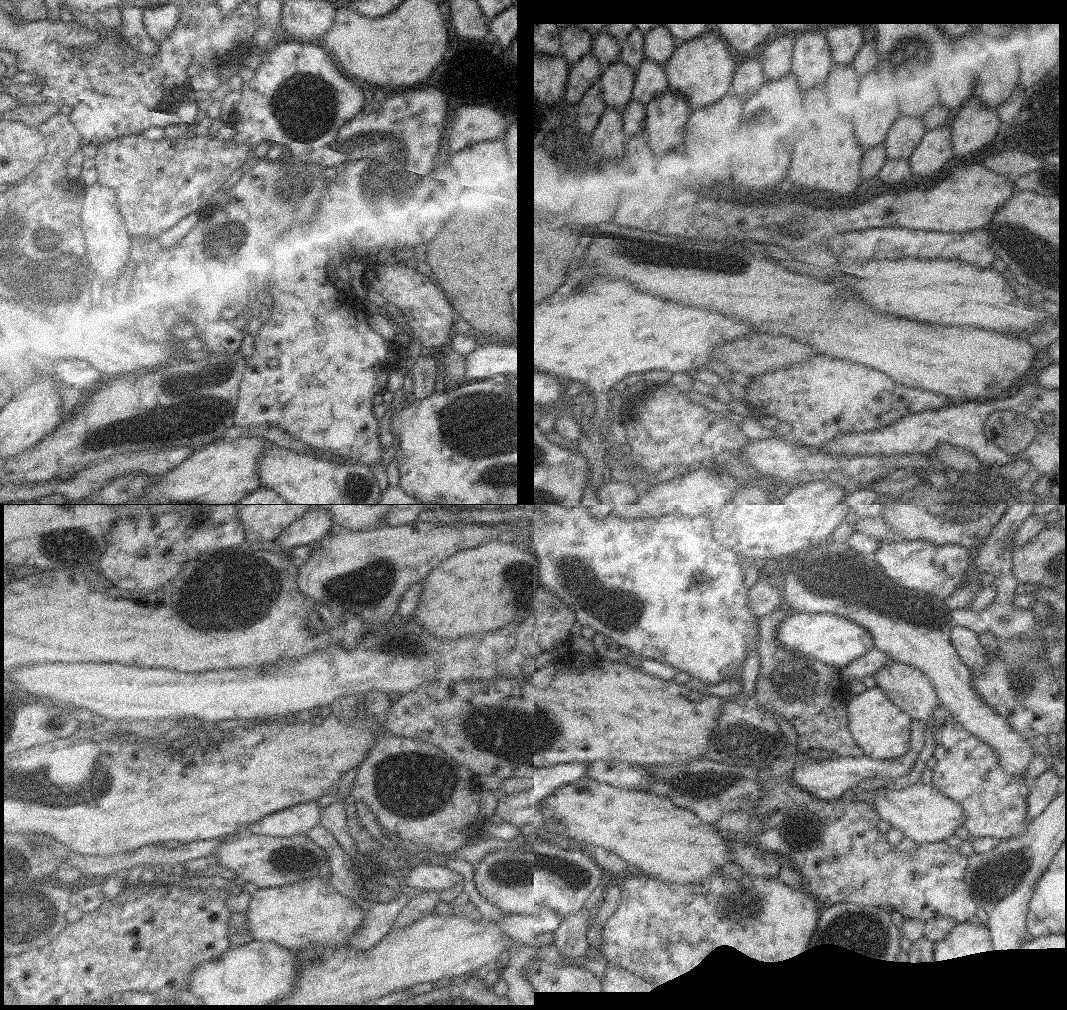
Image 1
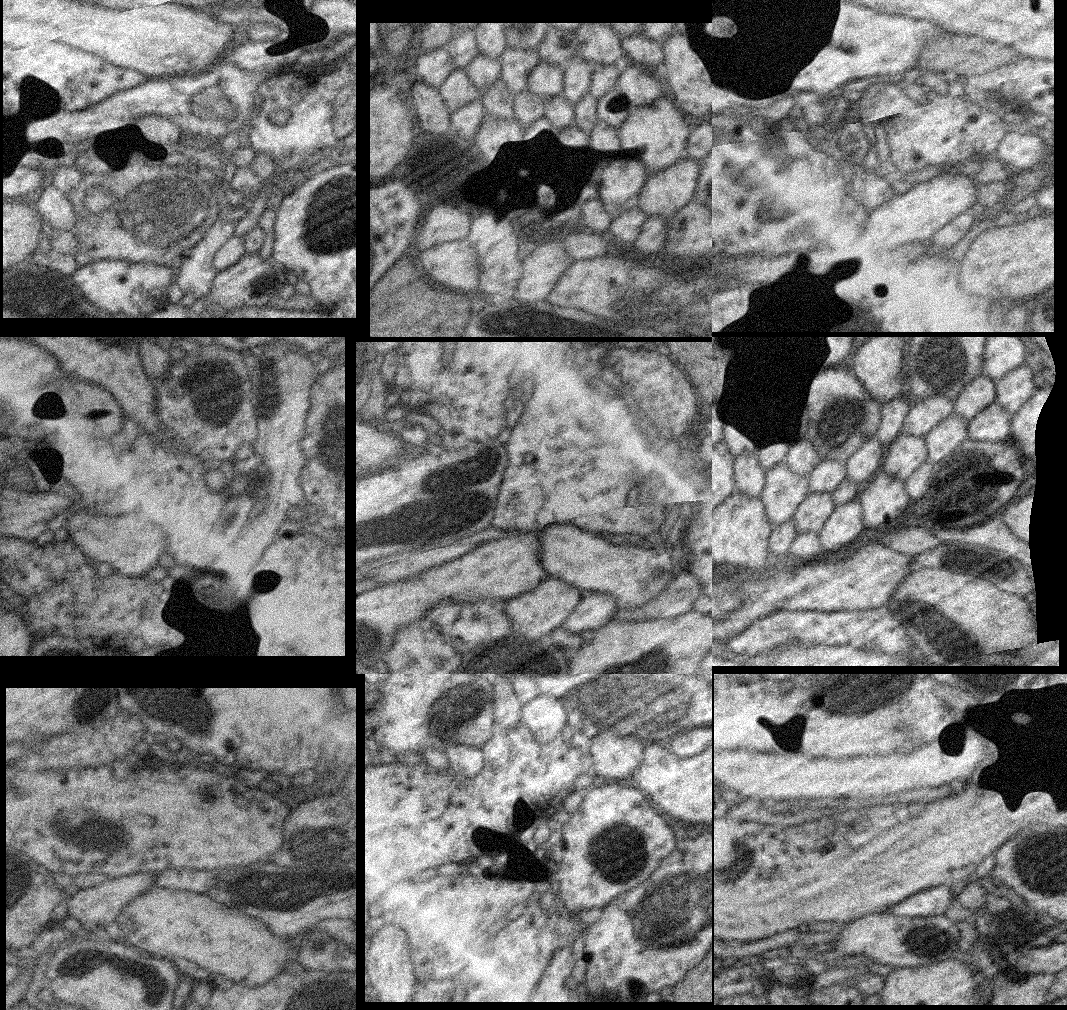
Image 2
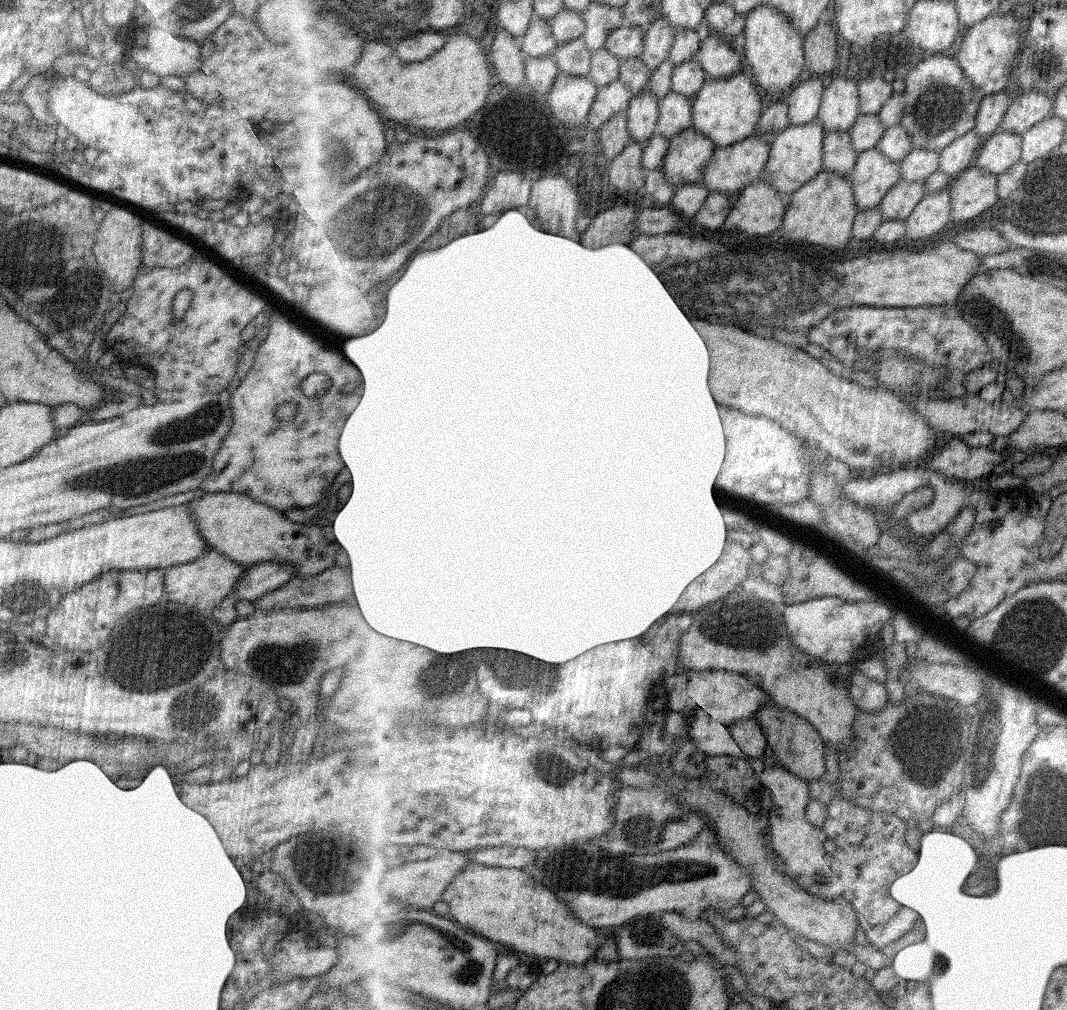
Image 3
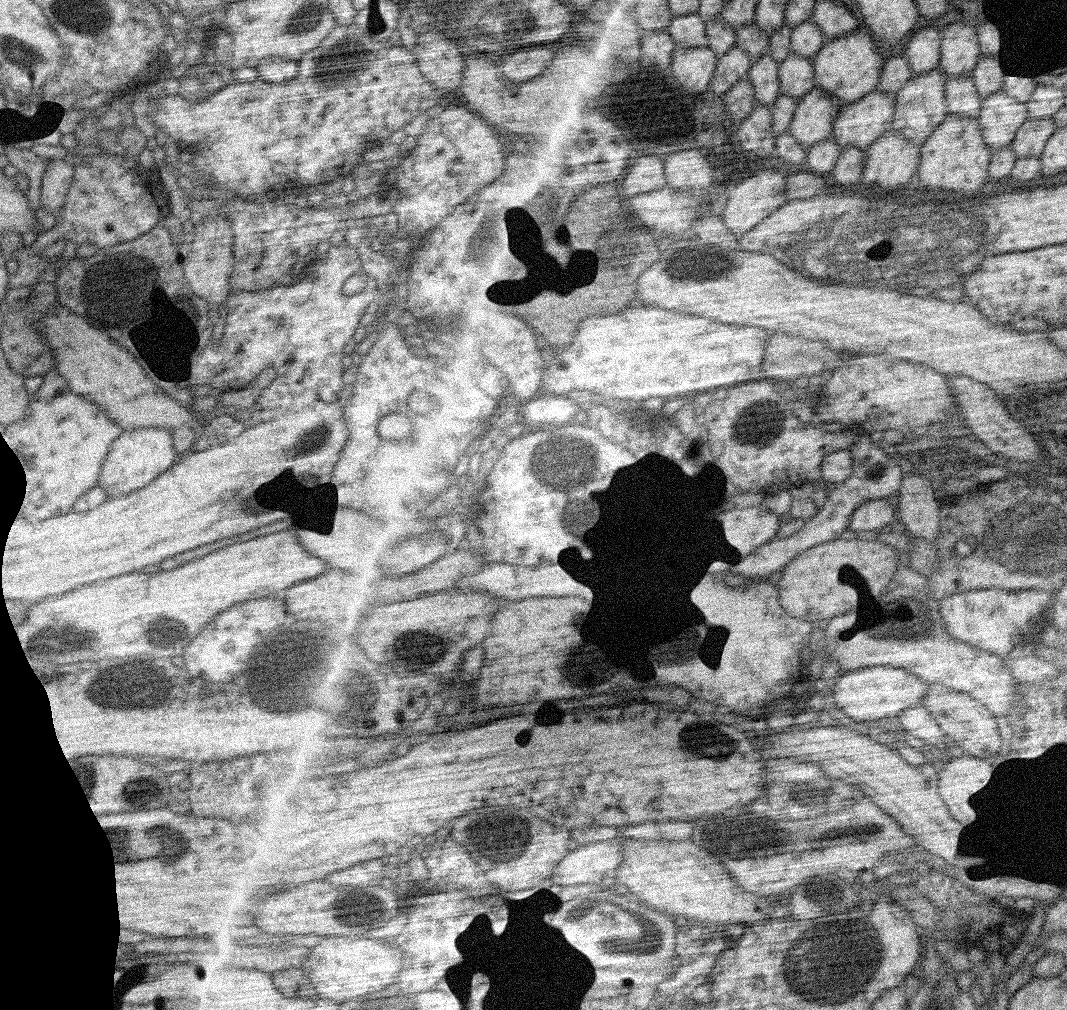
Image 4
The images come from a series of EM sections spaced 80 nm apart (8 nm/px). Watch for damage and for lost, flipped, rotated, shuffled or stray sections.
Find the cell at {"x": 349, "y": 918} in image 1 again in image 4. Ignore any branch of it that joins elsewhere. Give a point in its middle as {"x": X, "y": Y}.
{"x": 341, "y": 969}

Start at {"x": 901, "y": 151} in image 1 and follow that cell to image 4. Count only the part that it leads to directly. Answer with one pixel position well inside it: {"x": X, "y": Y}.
{"x": 1031, "y": 138}

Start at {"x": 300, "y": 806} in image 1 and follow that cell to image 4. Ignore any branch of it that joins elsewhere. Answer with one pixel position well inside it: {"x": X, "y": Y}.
{"x": 369, "y": 873}

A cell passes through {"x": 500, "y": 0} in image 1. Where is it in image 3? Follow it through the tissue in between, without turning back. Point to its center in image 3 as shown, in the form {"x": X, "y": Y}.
{"x": 536, "y": 42}

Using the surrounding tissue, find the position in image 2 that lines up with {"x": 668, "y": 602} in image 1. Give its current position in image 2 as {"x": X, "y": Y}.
{"x": 247, "y": 706}

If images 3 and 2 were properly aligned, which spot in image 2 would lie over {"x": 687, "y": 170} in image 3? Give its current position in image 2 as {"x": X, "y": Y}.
{"x": 622, "y": 191}

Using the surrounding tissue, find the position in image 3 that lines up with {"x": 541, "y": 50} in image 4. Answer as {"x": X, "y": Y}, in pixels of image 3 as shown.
{"x": 436, "y": 32}

